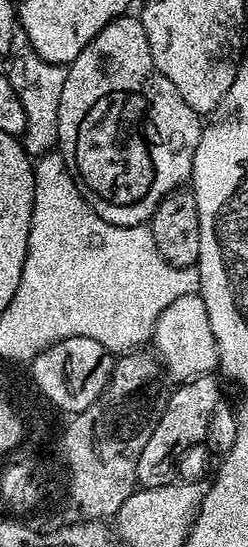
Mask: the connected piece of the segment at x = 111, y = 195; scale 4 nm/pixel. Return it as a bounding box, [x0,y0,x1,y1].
[56,16,203,226]

